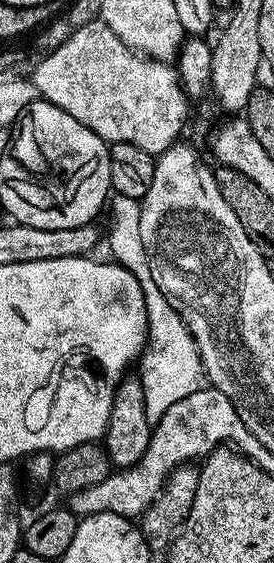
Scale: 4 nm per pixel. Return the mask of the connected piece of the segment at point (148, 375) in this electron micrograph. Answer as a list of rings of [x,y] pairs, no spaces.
[[[113,195],[110,200],[110,208],[111,204],[112,230],[109,234],[108,232],[106,234],[106,244],[108,240],[108,248],[112,251],[111,259],[115,263],[121,264],[126,270],[130,270],[130,274],[134,274],[134,278],[138,278],[138,282],[144,291],[146,318],[148,319],[148,339],[146,341],[146,351],[138,361],[138,367],[140,367],[138,378],[142,382],[142,390],[146,394],[146,418],[154,426],[162,418],[162,414],[166,414],[166,410],[170,410],[170,406],[174,406],[174,402],[182,402],[182,398],[190,398],[190,394],[205,388],[206,377],[202,366],[202,358],[198,354],[198,346],[192,337],[192,331],[189,330],[188,324],[179,317],[178,311],[166,302],[166,294],[162,294],[162,290],[158,290],[158,286],[154,286],[154,278],[150,278],[150,262],[146,254],[146,246],[142,246],[141,201]]]

